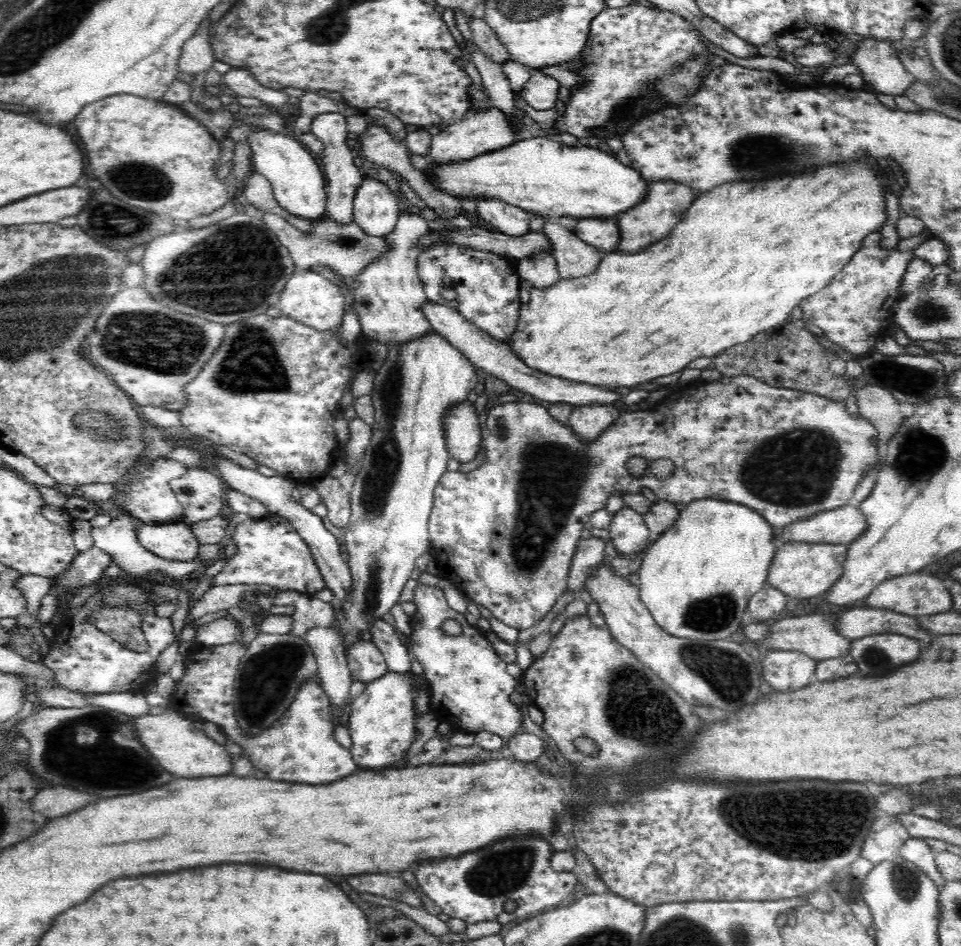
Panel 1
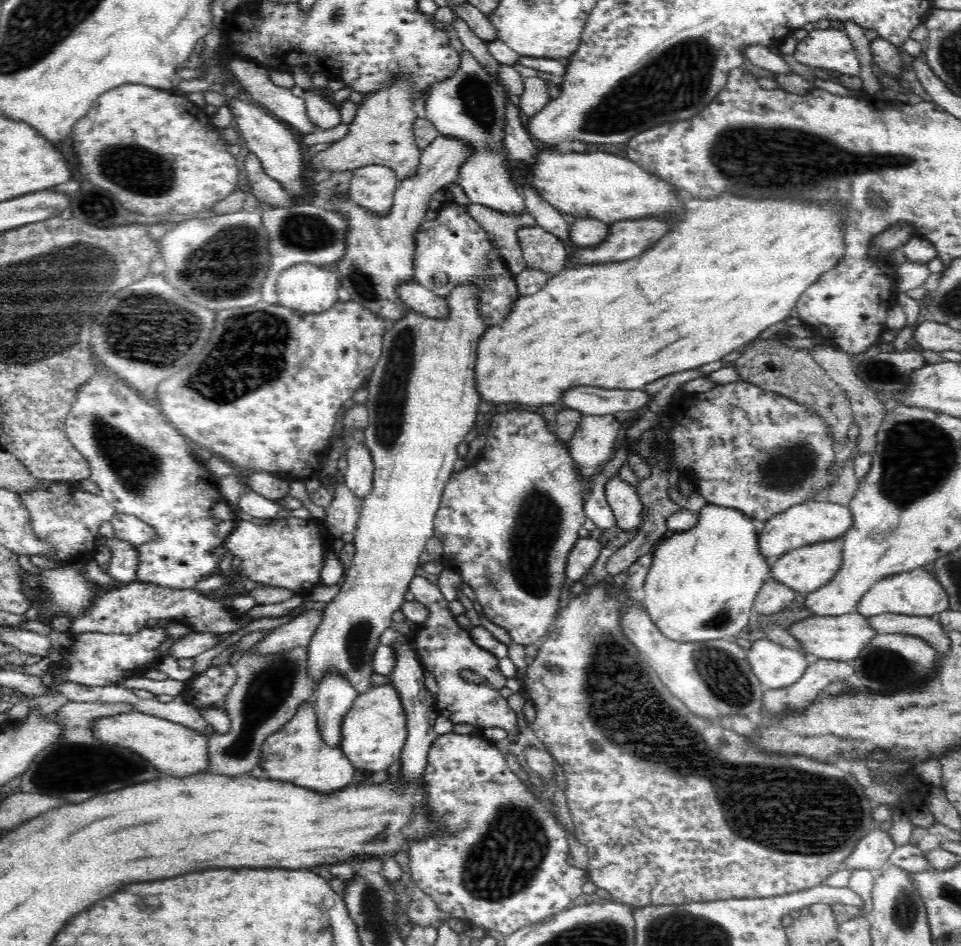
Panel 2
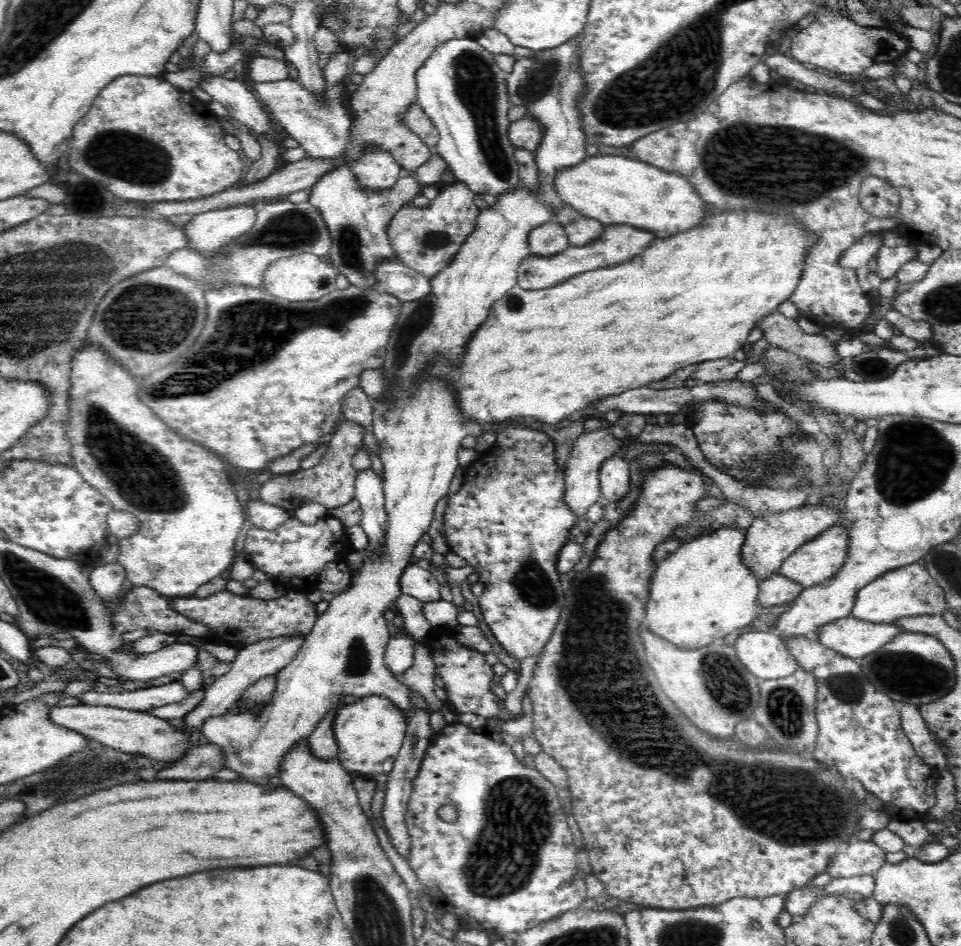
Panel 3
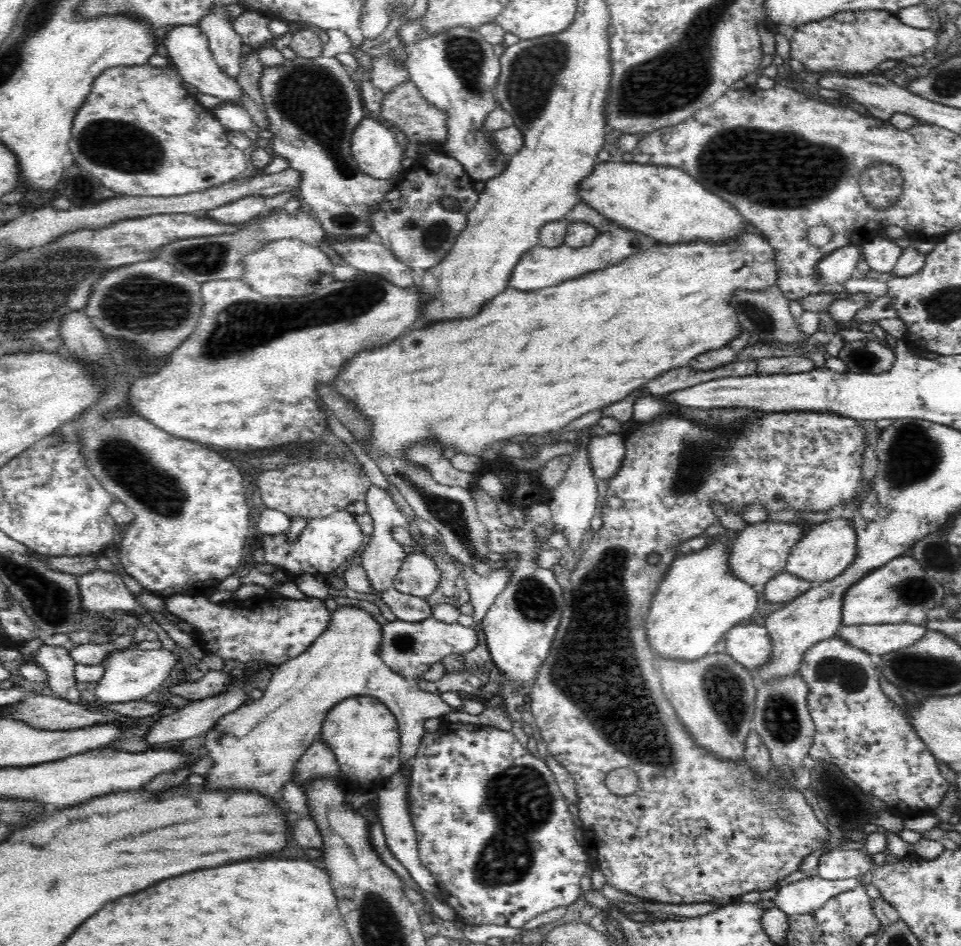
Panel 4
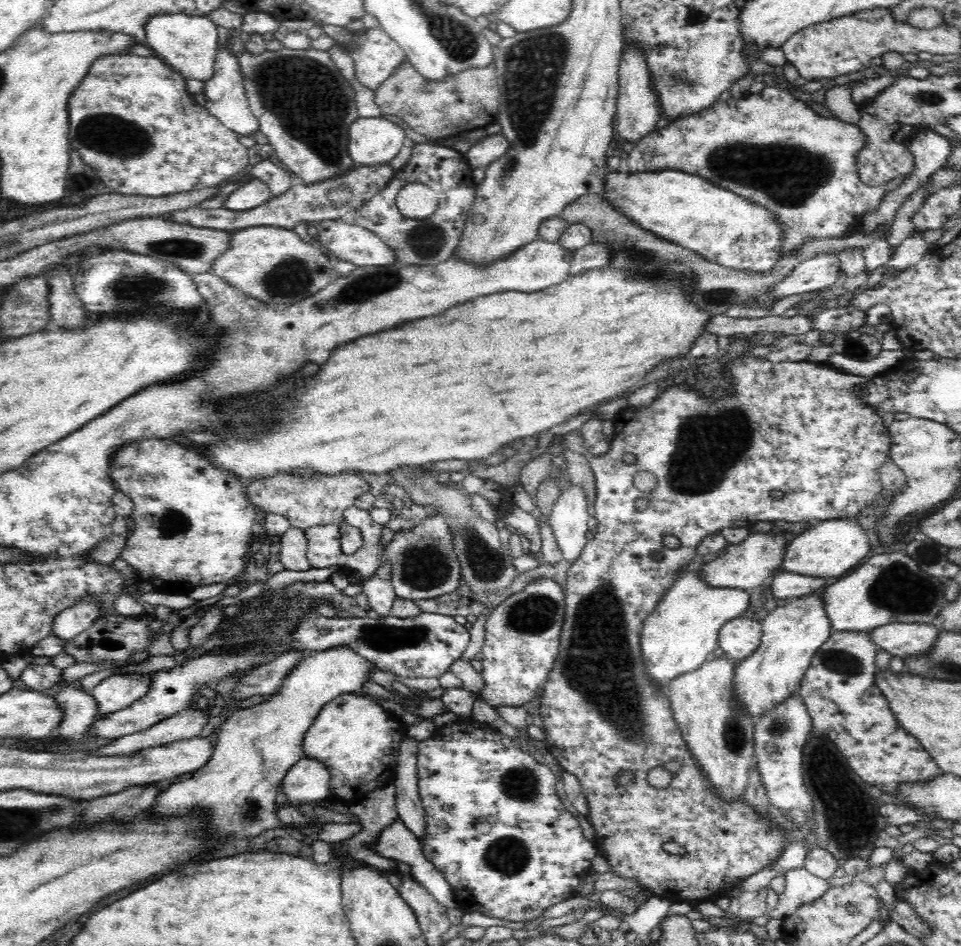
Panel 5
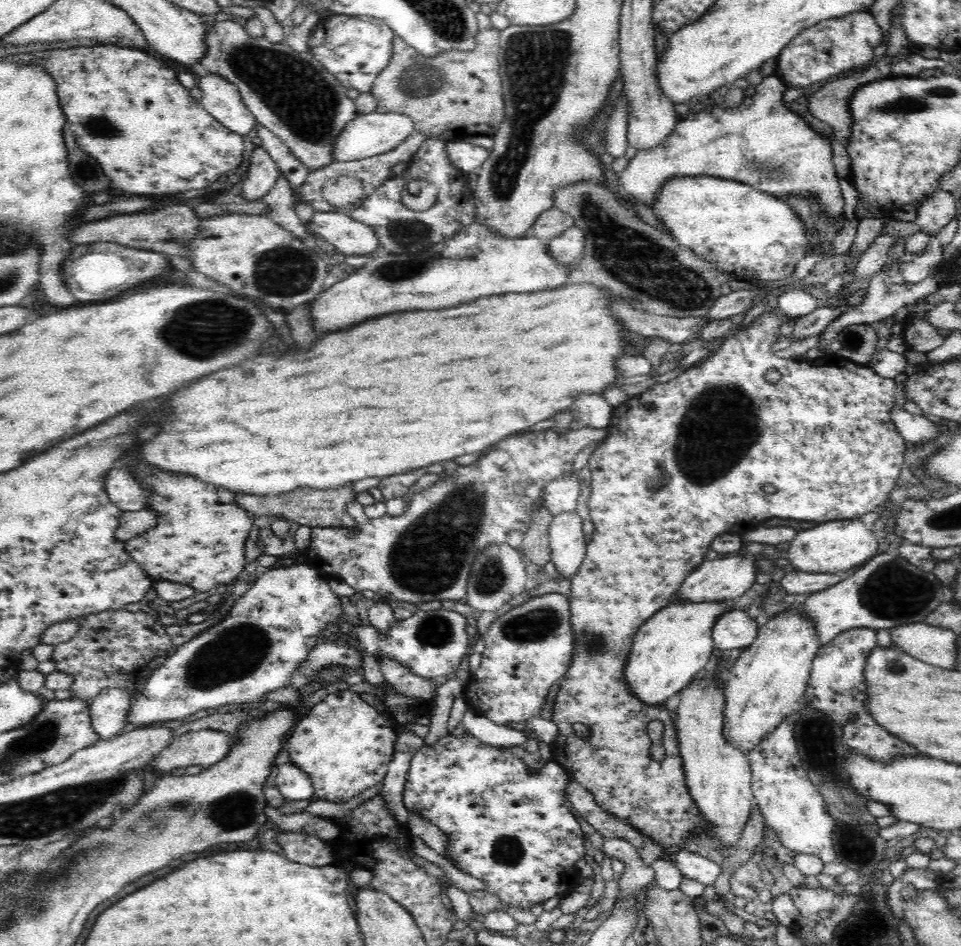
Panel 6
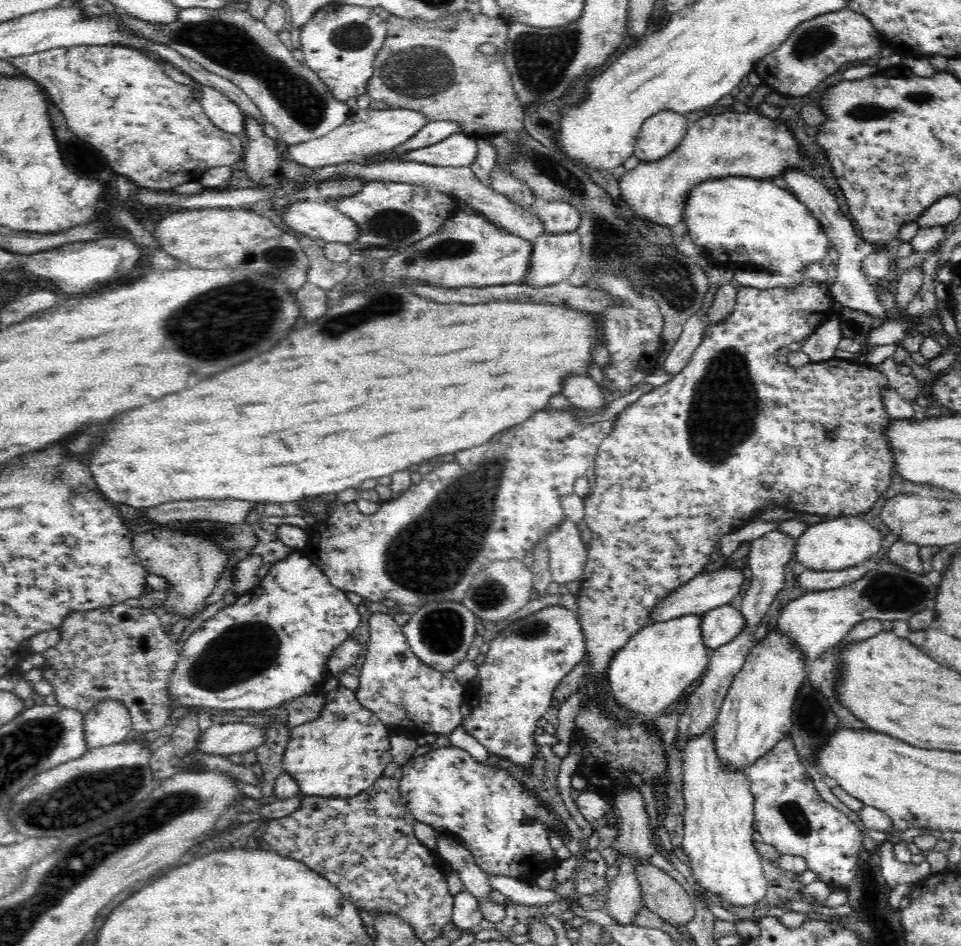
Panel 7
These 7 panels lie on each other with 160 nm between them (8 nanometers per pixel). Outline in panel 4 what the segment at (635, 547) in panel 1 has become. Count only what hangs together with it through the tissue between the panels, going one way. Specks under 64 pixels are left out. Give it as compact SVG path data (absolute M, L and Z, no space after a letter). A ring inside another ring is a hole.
M590 434L585 447L589 451L589 463L596 478L607 482L617 475L625 459L624 434Z

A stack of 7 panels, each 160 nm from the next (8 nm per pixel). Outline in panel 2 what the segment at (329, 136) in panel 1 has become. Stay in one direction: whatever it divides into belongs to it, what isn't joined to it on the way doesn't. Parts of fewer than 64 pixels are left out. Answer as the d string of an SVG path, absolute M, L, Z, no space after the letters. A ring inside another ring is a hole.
M314 86L304 90L303 96L310 121L323 130L338 126L342 116L337 104L324 92L325 89Z

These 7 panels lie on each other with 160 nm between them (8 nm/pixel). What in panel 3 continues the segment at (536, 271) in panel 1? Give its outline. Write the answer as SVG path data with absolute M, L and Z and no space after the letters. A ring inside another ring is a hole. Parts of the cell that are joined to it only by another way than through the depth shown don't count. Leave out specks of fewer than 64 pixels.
M554 220L537 226L529 233L530 254L552 256L566 250L570 243L564 226Z

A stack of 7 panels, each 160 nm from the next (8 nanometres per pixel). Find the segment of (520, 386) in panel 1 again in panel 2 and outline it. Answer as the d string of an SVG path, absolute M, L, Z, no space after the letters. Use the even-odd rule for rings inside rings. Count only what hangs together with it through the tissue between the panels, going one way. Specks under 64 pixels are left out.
M412 279L397 286L397 295L414 313L420 313L434 319L448 316L446 299ZM574 388L566 392L562 402L583 415L603 416L630 413L650 402L650 396L642 390L604 390L604 388Z

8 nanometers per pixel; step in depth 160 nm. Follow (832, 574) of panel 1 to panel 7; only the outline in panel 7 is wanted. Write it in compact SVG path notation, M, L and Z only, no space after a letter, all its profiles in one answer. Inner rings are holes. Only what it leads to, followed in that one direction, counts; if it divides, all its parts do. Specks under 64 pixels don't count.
M856 516L828 518L826 521L810 525L802 536L795 539L796 556L806 568L818 568L820 571L842 570L862 564L880 552L882 535L875 527Z

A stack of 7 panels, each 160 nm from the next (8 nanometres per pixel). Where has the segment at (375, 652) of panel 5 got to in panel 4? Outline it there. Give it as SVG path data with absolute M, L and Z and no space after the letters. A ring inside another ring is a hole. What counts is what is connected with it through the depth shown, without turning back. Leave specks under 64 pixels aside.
M270 591L222 604L208 601L205 594L173 595L164 598L164 602L167 612L189 623L196 630L197 640L206 653L243 663L266 660L274 666L284 664L288 659L306 652L316 638L329 628L333 618L322 599L277 599L272 598ZM426 618L422 622L405 622L394 619L386 622L381 628L381 645L379 657L395 672L404 678L417 679L428 666L442 662L450 654L462 655L478 646L478 634L471 627L458 623L438 622L434 618Z

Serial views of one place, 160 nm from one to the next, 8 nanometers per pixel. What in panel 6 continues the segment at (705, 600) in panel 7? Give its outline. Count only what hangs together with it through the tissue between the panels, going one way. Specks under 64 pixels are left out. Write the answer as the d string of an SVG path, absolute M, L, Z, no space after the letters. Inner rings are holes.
M739 551L738 556L728 556L714 560L705 559L696 570L693 570L674 594L677 602L723 602L742 596L756 580L754 561L756 556Z

